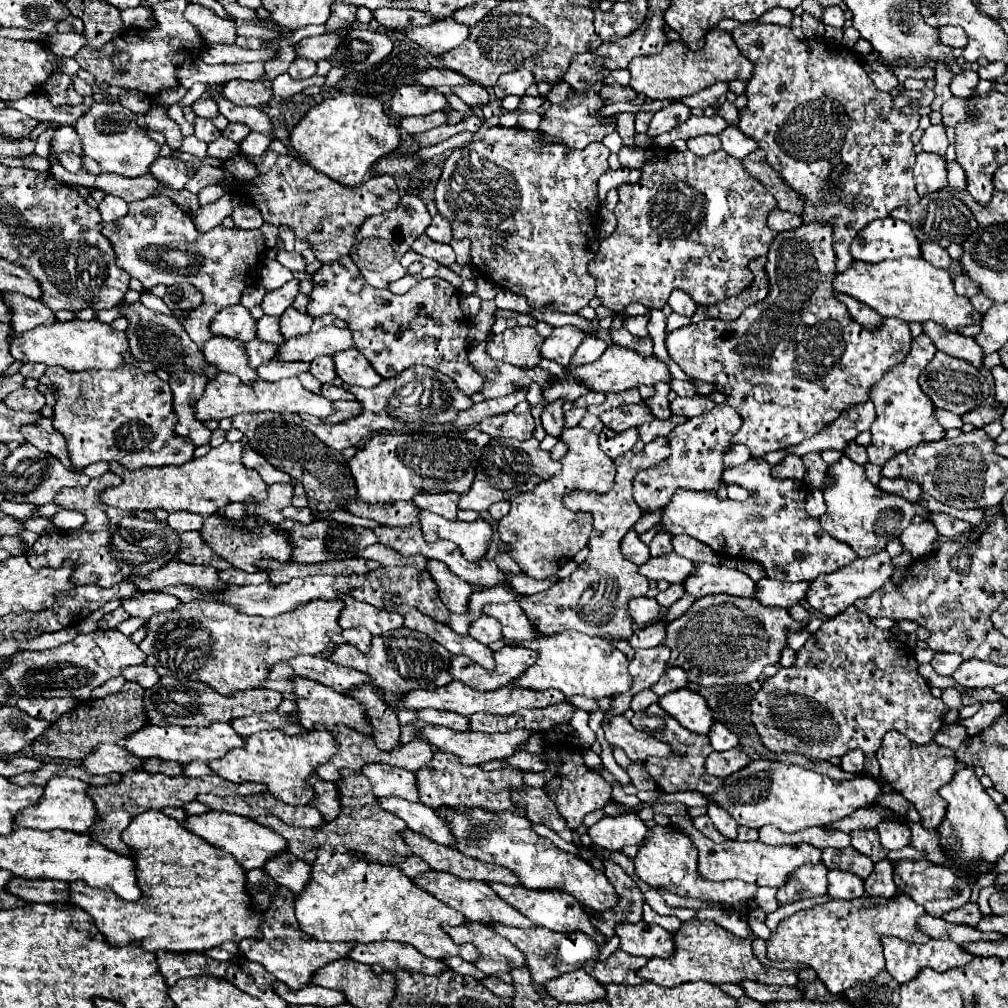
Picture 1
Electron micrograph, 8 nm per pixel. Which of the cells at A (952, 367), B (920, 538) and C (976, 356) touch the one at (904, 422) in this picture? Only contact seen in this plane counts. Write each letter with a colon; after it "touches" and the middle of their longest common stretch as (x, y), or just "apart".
A: touches (922, 388)
B: apart
C: touches (931, 340)

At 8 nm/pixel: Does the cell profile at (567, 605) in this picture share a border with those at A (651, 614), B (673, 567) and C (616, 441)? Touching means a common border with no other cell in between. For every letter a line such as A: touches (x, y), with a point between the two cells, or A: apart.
A: touches (627, 606)
B: touches (642, 574)
C: touches (622, 454)

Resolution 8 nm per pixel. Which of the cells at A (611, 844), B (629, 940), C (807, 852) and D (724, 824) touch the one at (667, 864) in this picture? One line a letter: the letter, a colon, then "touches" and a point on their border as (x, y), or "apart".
A: touches (644, 838)
B: apart
C: touches (698, 864)
D: apart

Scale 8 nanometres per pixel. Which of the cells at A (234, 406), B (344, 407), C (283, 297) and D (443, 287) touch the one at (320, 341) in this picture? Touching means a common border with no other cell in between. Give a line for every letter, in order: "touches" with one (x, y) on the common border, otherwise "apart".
A: apart
B: apart
C: apart
D: touches (354, 335)

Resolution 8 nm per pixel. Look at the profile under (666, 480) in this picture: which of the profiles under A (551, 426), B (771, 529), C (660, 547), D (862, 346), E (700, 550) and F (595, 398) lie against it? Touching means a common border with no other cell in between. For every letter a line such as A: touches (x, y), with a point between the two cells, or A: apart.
A: apart
B: touches (689, 490)
C: apart
D: touches (740, 421)
E: apart
F: apart

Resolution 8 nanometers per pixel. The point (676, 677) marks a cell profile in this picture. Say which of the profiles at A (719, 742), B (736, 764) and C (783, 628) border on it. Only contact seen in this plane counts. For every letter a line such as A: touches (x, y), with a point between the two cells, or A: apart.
A: apart
B: apart
C: touches (681, 668)

